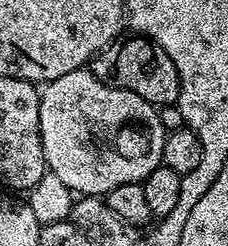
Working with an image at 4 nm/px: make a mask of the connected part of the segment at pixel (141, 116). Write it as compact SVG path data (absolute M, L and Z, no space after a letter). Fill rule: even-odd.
M90 68L74 69L69 71L69 75L61 75L61 79L46 82L39 95L39 110L41 143L47 168L76 195L103 197L113 191L113 187L125 187L125 183L142 183L156 167L163 164L165 130L160 110L133 91L125 91L97 79Z

